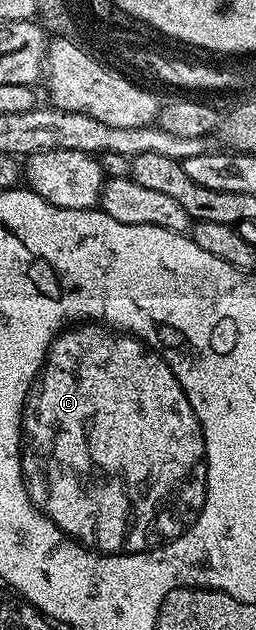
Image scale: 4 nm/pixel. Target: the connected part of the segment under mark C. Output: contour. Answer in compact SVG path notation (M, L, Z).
M80 322L75 326L65 327L57 336L50 346L48 357L44 360L38 386L33 387L28 394L22 421L20 469L24 471L24 485L28 488L28 496L35 508L49 516L65 534L77 540L79 544L105 554L151 552L161 544L177 540L186 529L192 527L202 510L208 485L206 433L194 414L178 378L157 352L152 351L143 340L127 334L117 334L99 322Z

